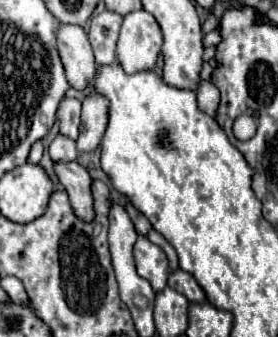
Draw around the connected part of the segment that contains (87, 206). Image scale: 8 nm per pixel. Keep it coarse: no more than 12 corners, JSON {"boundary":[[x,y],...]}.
{"boundary":[[55,163],[55,173],[69,193],[79,219],[95,219],[93,181],[87,169]]}

